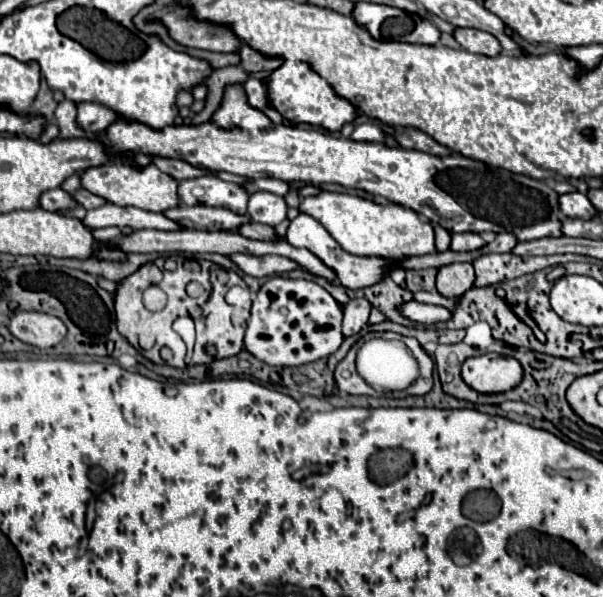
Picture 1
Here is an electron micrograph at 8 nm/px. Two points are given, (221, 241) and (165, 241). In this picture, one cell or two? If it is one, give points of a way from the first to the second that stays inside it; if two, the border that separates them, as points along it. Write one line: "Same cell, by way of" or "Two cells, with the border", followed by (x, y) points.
Same cell, by way of (193, 237)

